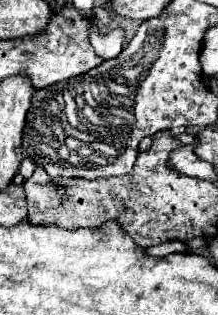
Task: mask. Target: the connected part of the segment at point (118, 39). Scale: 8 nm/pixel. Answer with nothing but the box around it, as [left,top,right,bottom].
[89,16,123,60]

